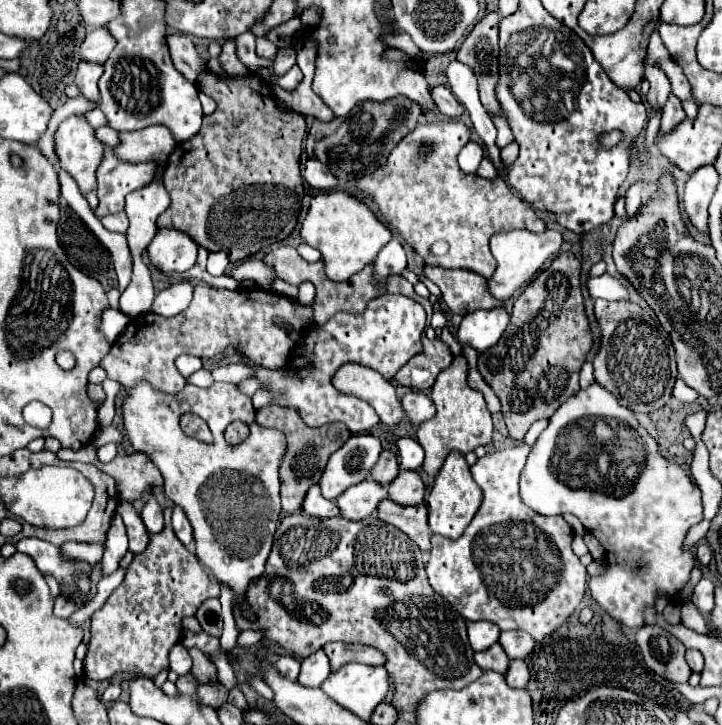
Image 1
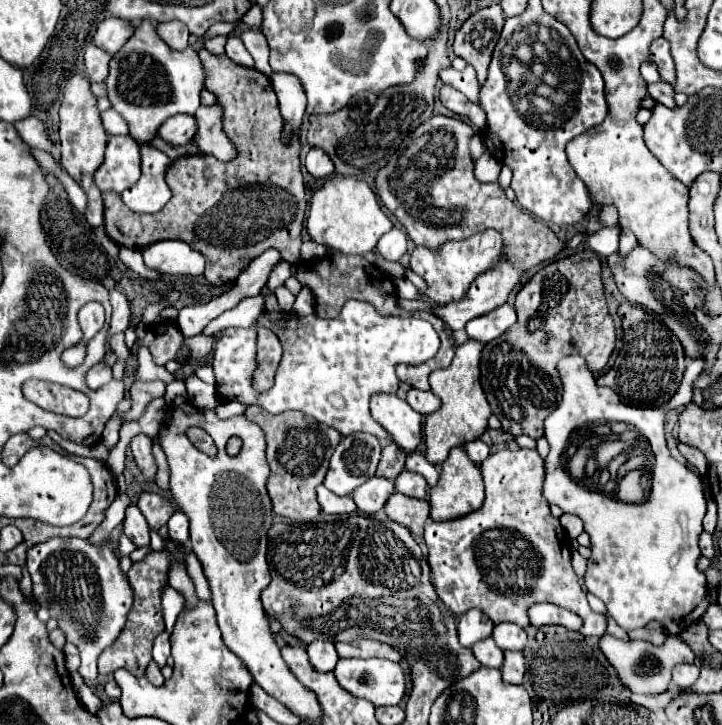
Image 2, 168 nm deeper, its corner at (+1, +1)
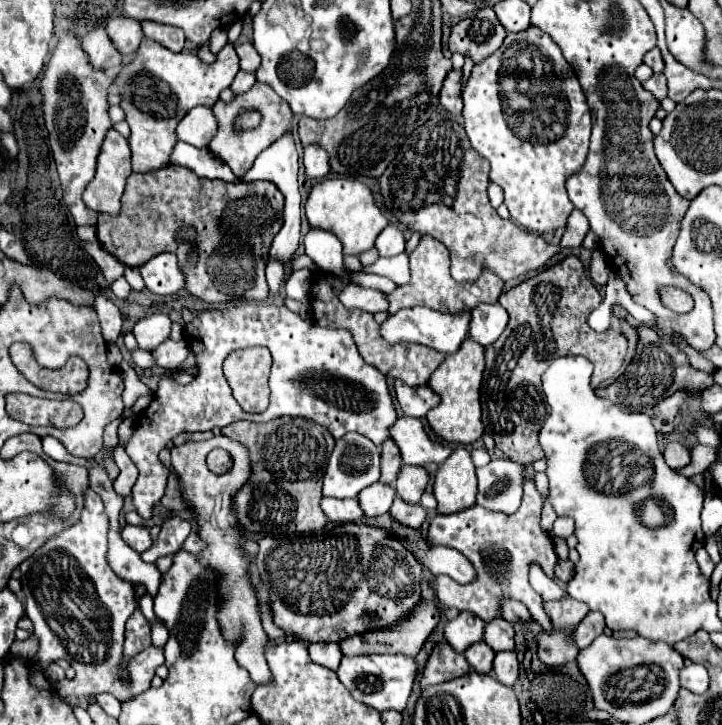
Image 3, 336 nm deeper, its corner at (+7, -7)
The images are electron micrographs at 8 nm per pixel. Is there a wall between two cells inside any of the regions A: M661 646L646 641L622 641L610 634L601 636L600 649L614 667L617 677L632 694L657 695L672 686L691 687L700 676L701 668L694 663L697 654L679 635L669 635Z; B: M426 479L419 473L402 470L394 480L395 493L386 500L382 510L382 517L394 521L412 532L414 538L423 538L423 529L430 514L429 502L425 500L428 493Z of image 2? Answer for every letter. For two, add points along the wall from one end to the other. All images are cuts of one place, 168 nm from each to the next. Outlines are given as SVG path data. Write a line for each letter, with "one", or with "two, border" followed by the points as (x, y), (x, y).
A: two, border (693, 664), (687, 662), (677, 663), (670, 672), (670, 683), (672, 685)
B: two, border (395, 492), (399, 491), (408, 496), (424, 499)

